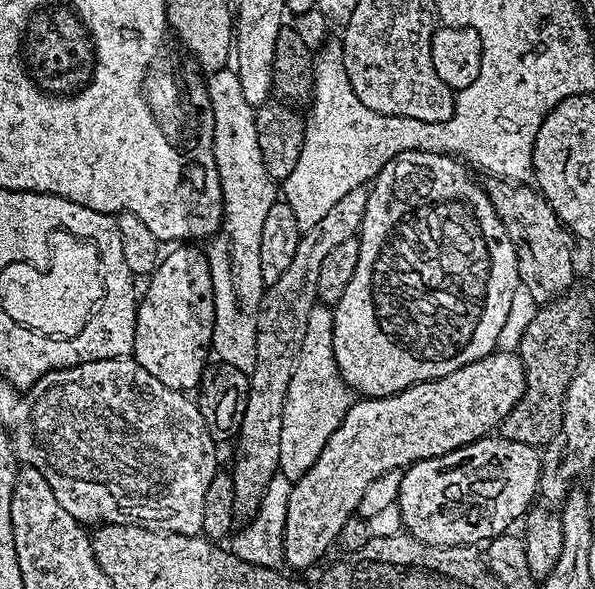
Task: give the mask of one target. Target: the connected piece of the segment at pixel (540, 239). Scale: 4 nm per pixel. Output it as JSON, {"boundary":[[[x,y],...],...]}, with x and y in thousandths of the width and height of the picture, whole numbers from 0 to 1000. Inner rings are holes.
{"boundary":[[[825,299],[817,304],[815,321],[832,348],[842,380],[849,380],[849,394],[855,394],[855,407],[862,407],[866,416],[877,491],[896,503],[903,516],[945,506],[961,491],[960,477],[966,472],[966,431],[960,426],[963,404],[953,385],[941,377],[904,321],[891,314]]]}

